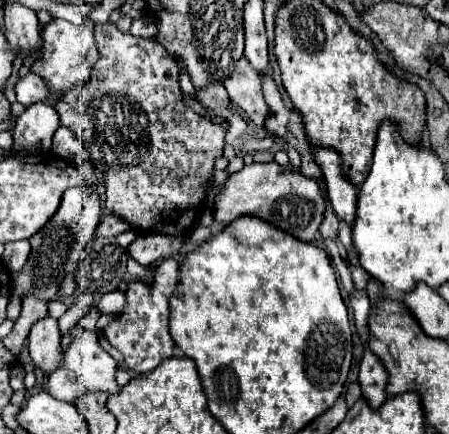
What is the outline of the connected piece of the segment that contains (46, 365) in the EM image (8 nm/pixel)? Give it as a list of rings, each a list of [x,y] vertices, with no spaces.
[[[46,317],[38,321],[28,337],[28,349],[34,365],[46,375],[54,373],[64,363],[64,351],[60,347],[60,329],[56,319]]]

